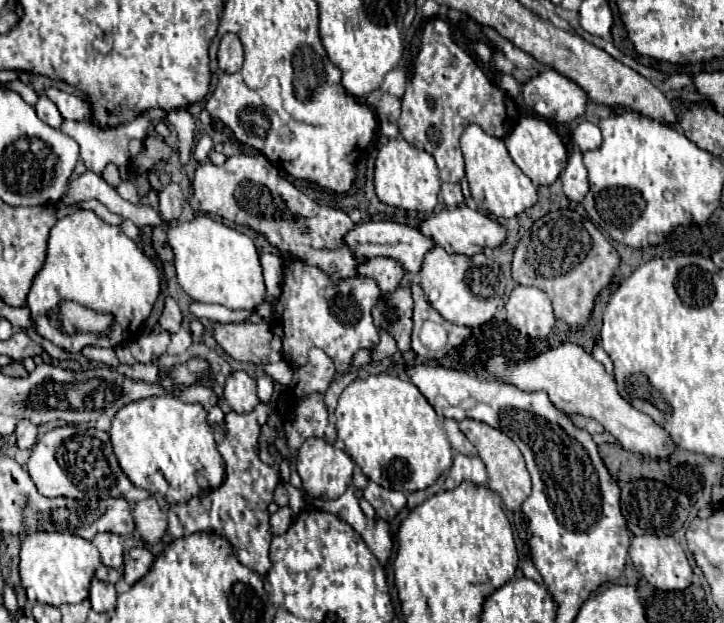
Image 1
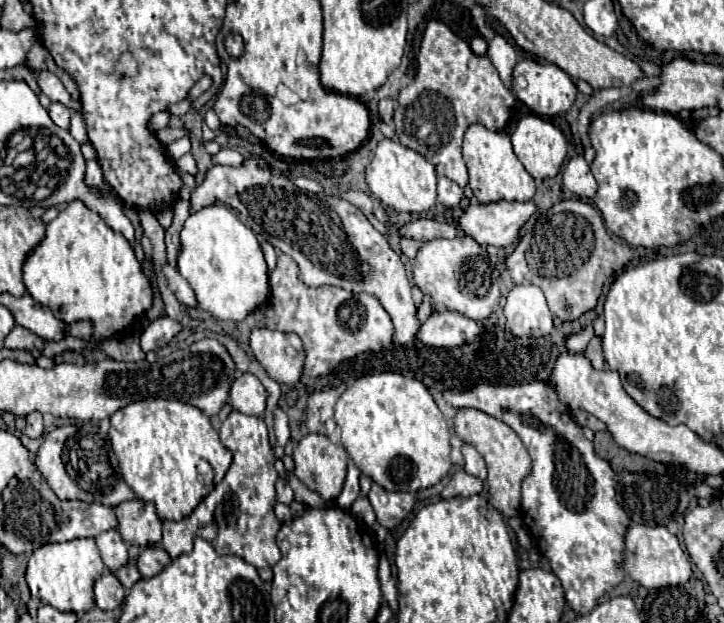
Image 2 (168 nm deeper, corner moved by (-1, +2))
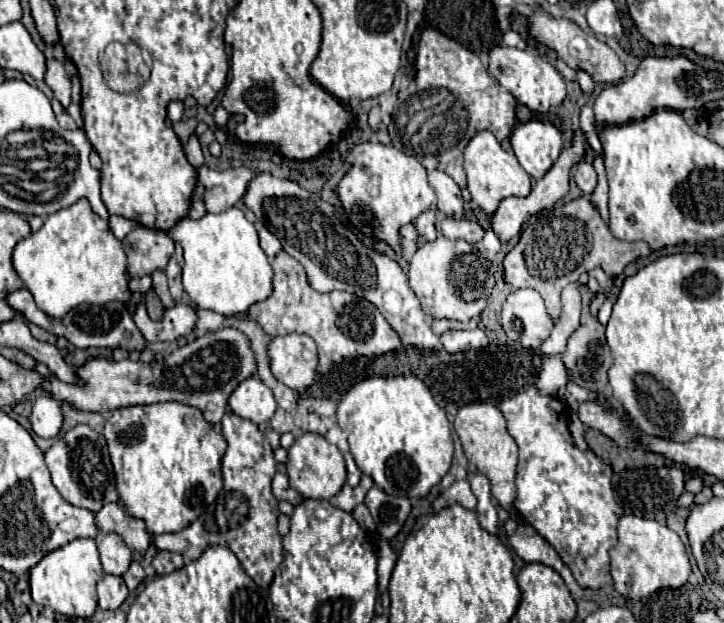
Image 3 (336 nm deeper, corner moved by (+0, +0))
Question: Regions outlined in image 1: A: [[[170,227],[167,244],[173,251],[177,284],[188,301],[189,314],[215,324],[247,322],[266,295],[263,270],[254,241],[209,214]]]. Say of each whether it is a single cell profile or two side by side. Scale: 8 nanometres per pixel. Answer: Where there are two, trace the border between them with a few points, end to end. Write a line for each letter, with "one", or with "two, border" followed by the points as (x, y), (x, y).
A: two, border (190, 300), (222, 304), (233, 310), (244, 309), (252, 313)

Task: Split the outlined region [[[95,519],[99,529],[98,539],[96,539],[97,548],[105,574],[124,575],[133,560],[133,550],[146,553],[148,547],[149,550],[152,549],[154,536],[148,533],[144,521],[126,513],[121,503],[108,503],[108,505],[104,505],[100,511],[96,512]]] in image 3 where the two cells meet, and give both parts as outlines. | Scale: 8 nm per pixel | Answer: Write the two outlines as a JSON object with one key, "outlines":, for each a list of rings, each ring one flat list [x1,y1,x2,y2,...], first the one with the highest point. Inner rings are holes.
{"outlines":[[[108,503,95,514,99,535,116,533,126,546,134,551,146,553,153,546,153,535,146,530,144,521,126,513,121,503]],[[116,533,98,535,96,539,100,562,105,574,122,576,131,564,132,552]]]}

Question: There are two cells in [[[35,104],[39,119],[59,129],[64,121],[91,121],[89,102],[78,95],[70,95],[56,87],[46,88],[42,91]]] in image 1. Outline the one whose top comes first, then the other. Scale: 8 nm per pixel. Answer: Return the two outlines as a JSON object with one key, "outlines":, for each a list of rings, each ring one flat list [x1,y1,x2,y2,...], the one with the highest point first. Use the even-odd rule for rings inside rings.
{"outlines":[[[56,87,46,88,42,91,43,96,56,104,56,108,62,114,64,121,91,121,89,102,78,95,70,95]],[[39,96,35,108,41,121,47,123,50,127,54,127,54,129,60,130,61,123,63,123,64,120,62,114,58,108,56,108,56,104,53,101,49,101,46,96]]]}

